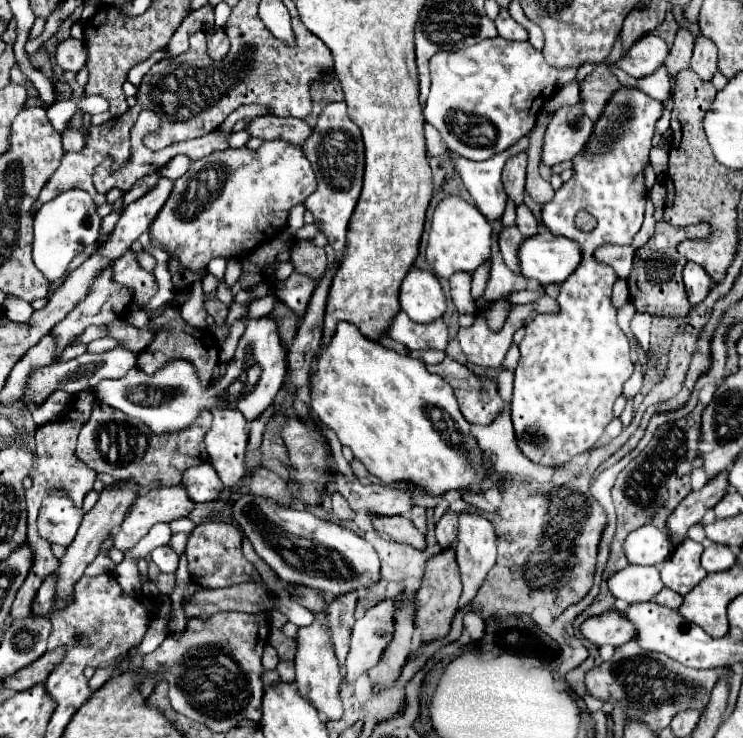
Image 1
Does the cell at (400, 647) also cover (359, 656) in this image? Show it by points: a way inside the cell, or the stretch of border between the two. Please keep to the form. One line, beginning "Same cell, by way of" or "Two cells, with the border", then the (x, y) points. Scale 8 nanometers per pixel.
Two cells, with the border (368, 672), (380, 662), (386, 647), (393, 641), (395, 635), (395, 614), (397, 613), (400, 601)

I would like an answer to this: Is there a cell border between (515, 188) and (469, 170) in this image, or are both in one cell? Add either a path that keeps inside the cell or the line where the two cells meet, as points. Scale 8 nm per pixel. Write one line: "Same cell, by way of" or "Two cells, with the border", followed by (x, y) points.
Two cells, with the border (509, 198), (501, 180), (501, 172), (503, 171), (506, 161), (508, 161), (508, 159), (511, 156), (525, 152)

